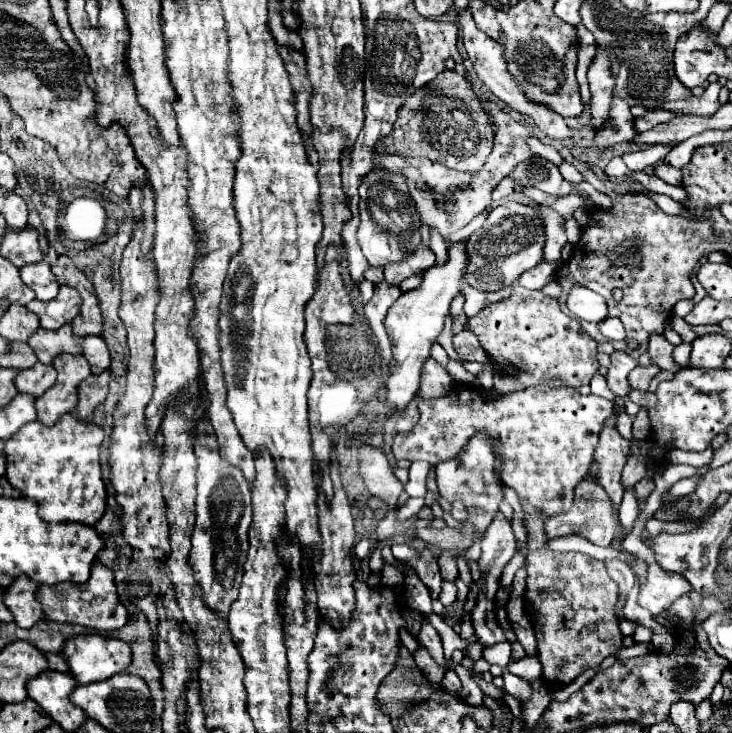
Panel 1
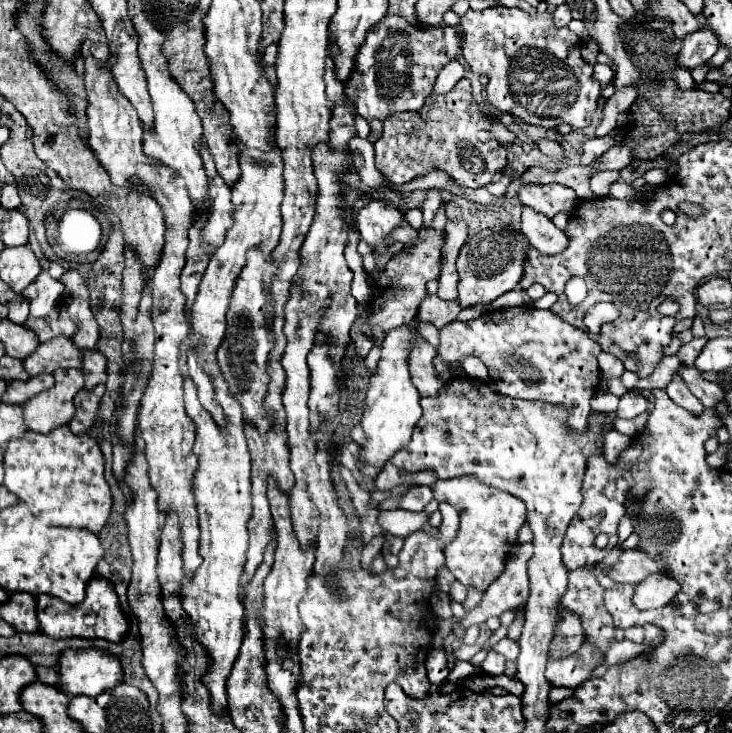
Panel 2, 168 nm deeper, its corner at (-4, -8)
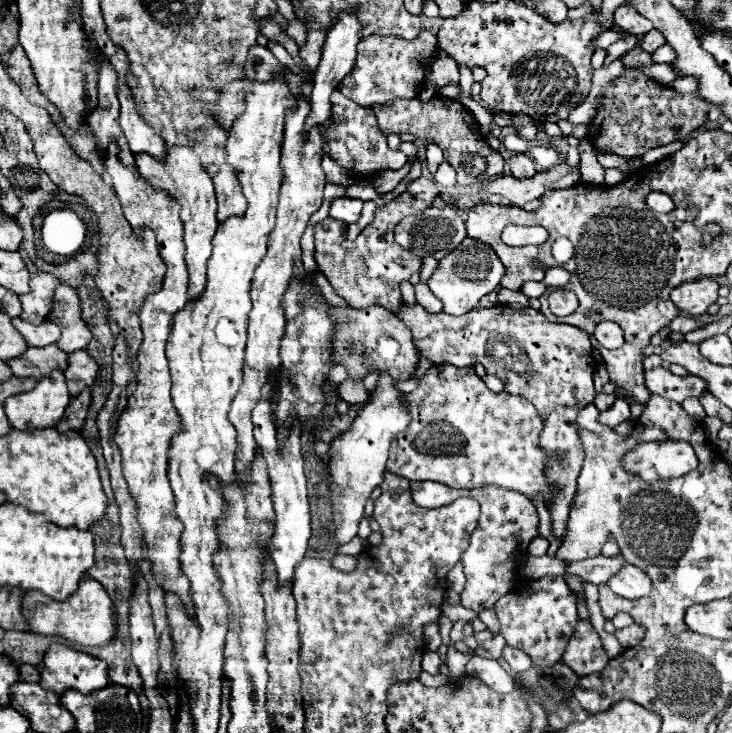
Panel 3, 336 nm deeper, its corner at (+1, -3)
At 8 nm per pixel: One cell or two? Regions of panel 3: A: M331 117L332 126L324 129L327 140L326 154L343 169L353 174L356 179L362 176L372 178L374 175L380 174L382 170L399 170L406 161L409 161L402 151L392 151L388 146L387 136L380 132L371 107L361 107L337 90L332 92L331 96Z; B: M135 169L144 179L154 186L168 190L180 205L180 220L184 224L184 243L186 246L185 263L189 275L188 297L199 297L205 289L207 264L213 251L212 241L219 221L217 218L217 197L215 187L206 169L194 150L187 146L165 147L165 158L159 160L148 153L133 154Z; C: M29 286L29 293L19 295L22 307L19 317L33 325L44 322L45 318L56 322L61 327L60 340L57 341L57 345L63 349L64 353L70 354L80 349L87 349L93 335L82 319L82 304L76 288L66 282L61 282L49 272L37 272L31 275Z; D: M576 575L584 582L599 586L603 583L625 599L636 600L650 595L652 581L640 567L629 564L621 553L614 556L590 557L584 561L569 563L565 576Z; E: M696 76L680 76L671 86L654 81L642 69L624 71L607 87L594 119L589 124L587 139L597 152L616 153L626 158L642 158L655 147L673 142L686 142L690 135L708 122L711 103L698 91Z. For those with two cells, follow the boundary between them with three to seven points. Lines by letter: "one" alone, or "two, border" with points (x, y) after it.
A: one
B: one
C: two, border (60, 281), (52, 293), (52, 304), (47, 318)
D: two, border (628, 564), (622, 567), (607, 583)
E: two, border (670, 86), (681, 93), (696, 92)

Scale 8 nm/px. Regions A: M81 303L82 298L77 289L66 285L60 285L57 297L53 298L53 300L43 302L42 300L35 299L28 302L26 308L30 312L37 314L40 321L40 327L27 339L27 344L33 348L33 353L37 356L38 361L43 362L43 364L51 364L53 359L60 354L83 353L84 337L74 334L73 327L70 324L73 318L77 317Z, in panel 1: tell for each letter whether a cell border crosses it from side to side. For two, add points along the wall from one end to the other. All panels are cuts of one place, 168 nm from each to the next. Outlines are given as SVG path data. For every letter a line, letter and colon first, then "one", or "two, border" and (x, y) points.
A: two, border (69, 323), (66, 321), (56, 329), (40, 327)

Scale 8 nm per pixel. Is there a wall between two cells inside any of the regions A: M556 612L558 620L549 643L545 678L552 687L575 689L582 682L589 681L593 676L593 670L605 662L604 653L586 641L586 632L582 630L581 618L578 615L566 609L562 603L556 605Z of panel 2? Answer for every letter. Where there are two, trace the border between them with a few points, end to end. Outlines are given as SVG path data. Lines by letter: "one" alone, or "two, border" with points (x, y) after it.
A: two, border (586, 641), (571, 655), (548, 659)

